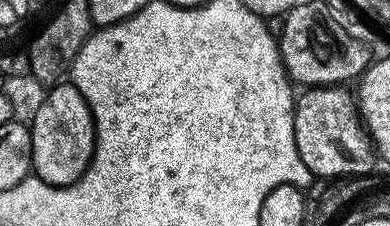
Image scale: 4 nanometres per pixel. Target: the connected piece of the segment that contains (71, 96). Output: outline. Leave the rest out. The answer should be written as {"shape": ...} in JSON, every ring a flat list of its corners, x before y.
{"shape":[[59,82,46,93,35,117,29,123,32,136,31,166,34,175,41,177,45,182,53,186,65,186,75,184,85,174,89,162,93,158,95,149,95,123,91,117,89,106,85,98,76,90,70,82]]}

